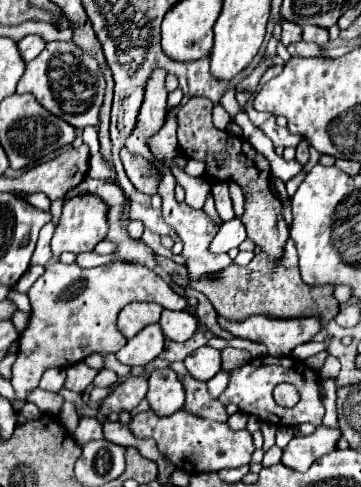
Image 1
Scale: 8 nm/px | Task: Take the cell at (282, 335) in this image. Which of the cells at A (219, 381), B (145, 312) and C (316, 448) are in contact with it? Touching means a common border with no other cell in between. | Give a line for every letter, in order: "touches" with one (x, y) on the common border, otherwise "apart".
A: apart
B: apart
C: apart

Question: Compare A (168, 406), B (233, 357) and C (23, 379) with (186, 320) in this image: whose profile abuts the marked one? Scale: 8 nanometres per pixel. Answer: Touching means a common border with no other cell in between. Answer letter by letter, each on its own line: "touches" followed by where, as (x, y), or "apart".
A: apart
B: apart
C: touches (176, 310)

